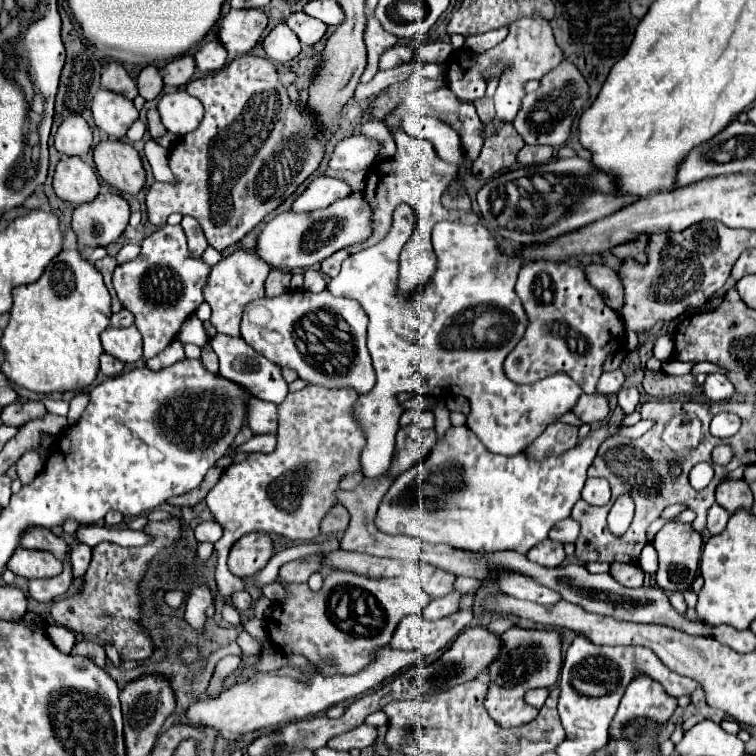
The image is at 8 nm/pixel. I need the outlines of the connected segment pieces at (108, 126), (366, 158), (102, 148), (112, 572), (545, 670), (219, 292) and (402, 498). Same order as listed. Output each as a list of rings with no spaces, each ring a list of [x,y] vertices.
[[[100,88],[92,100],[92,116],[98,130],[106,132],[110,138],[122,138],[138,120],[138,110],[132,100]]]
[[[352,134],[336,144],[332,158],[328,162],[328,170],[364,172],[374,164],[376,152],[378,152],[378,144],[374,140],[368,140],[360,134]]]
[[[106,140],[94,148],[94,164],[98,174],[118,192],[136,196],[146,182],[146,174],[138,152],[120,140]]]
[[[178,518],[150,522],[144,530],[150,532],[154,540],[140,548],[122,548],[112,542],[96,544],[92,548],[92,562],[86,572],[86,578],[90,580],[86,580],[84,592],[58,600],[52,606],[52,618],[58,624],[76,634],[96,636],[100,642],[112,644],[122,660],[144,660],[152,654],[150,632],[140,624],[140,612],[136,612],[136,584],[140,582],[150,558],[154,558],[160,548],[170,546],[170,542],[180,536]]]
[[[510,628],[502,634],[504,648],[500,658],[490,664],[490,690],[486,696],[488,714],[502,726],[522,726],[538,716],[538,708],[524,702],[524,692],[530,688],[550,688],[560,672],[560,636],[554,630],[526,630]]]
[[[236,248],[230,256],[222,258],[216,266],[210,268],[208,280],[204,284],[204,300],[212,306],[212,318],[210,324],[220,332],[228,336],[240,336],[240,320],[244,306],[250,300],[256,300],[264,296],[264,280],[270,272],[270,266],[256,256],[256,250],[244,250]]]
[[[452,426],[452,428],[448,430],[446,438],[444,438],[444,440],[438,440],[436,448],[432,450],[432,454],[430,454],[426,460],[422,460],[420,464],[416,464],[414,468],[410,468],[408,472],[404,472],[400,478],[394,480],[394,484],[388,488],[388,492],[384,494],[384,498],[382,498],[380,506],[378,506],[374,524],[376,524],[376,528],[378,528],[380,532],[384,532],[384,534],[408,534],[408,536],[418,538],[420,542],[428,542],[428,544],[440,544],[440,542],[442,542],[442,544],[450,544],[450,546],[454,546],[454,548],[472,550],[472,552],[498,552],[498,550],[528,552],[534,544],[538,544],[538,542],[542,542],[542,540],[548,538],[548,530],[550,530],[556,522],[560,522],[560,520],[564,520],[564,518],[570,516],[572,506],[580,500],[582,488],[584,488],[584,484],[586,484],[586,470],[588,470],[588,466],[592,464],[598,446],[604,442],[604,438],[608,438],[608,436],[614,434],[616,430],[618,430],[618,426],[602,426],[602,428],[598,428],[596,432],[588,434],[588,438],[586,438],[584,442],[580,442],[576,448],[572,448],[572,450],[560,454],[560,456],[550,456],[550,458],[546,458],[546,460],[542,460],[542,462],[534,462],[534,460],[528,462],[528,458],[526,458],[524,454],[516,454],[516,456],[510,456],[510,458],[508,458],[508,456],[500,456],[500,454],[492,454],[488,448],[484,448],[484,444],[478,440],[478,436],[476,436],[468,426]]]

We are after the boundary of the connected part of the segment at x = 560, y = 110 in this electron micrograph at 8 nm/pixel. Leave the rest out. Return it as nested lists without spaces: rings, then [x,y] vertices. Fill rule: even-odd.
[[[564,60],[558,64],[558,68],[554,68],[542,78],[542,86],[536,92],[524,96],[522,108],[512,124],[526,144],[560,146],[568,140],[570,126],[584,108],[586,100],[588,100],[588,84],[584,76],[576,70],[574,64]]]

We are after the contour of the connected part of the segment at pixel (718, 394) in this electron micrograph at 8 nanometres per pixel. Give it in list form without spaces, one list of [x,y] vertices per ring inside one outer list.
[[[708,374],[702,388],[704,388],[704,396],[710,402],[724,402],[724,400],[730,400],[736,394],[734,384],[722,374]]]

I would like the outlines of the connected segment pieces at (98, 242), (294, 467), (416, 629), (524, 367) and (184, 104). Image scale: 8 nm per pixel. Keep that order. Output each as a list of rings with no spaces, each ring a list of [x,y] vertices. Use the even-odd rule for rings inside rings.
[[[114,192],[98,194],[92,202],[84,202],[74,210],[72,230],[78,236],[78,250],[86,246],[108,246],[126,230],[130,218],[128,202]]]
[[[308,384],[300,392],[290,392],[286,400],[278,406],[278,444],[274,452],[270,454],[250,454],[244,462],[228,466],[228,470],[220,476],[218,484],[208,492],[206,504],[218,524],[224,528],[224,536],[214,544],[218,550],[218,568],[216,568],[216,582],[218,592],[222,596],[222,618],[234,626],[240,624],[240,616],[236,608],[230,604],[230,594],[234,590],[246,588],[244,580],[234,576],[226,566],[226,556],[230,546],[250,532],[268,532],[268,534],[280,534],[290,540],[298,542],[310,542],[320,534],[320,520],[324,514],[332,508],[336,502],[334,492],[338,488],[338,482],[350,474],[360,470],[360,452],[364,450],[366,436],[360,428],[360,422],[354,416],[354,404],[358,400],[358,392],[350,388],[330,390],[324,386],[312,386]]]
[[[472,610],[454,612],[436,622],[426,622],[420,614],[406,616],[398,624],[390,646],[394,650],[416,650],[424,656],[432,656],[442,650],[454,636],[458,636],[462,628],[470,624],[472,618]]]
[[[566,262],[524,264],[518,274],[516,294],[528,314],[528,328],[504,362],[506,376],[516,384],[534,384],[544,376],[564,372],[586,394],[592,394],[606,360],[624,346],[626,328],[618,312],[604,304],[604,296],[588,284],[580,266]]]
[[[176,90],[160,98],[158,112],[162,116],[162,124],[170,134],[184,136],[186,132],[192,132],[200,124],[204,116],[204,106],[200,104],[198,98],[190,96],[186,90]]]

